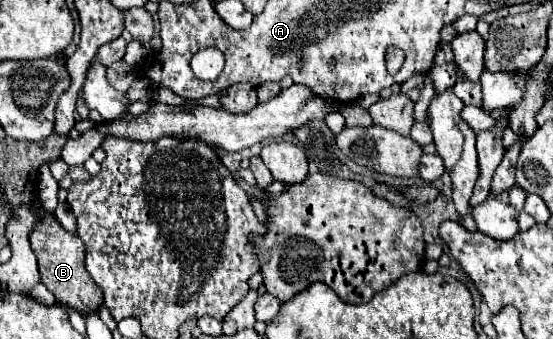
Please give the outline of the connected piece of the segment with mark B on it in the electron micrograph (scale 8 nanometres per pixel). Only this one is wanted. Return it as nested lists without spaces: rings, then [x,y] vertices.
[[[45,212],[41,220],[35,224],[31,236],[31,250],[37,256],[39,262],[39,272],[41,272],[41,282],[47,286],[49,292],[53,292],[59,304],[65,304],[69,308],[75,308],[79,314],[87,316],[91,312],[97,312],[99,306],[103,304],[103,294],[95,286],[95,282],[85,274],[85,246],[83,242],[61,228],[57,218],[51,212]]]

